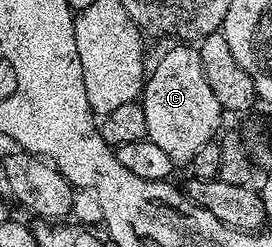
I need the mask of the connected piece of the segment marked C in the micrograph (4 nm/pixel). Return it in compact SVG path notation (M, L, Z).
M178 43L175 46L175 49L168 50L155 65L152 65L144 81L140 102L147 124L148 140L156 143L156 147L162 148L168 154L168 159L172 159L175 167L186 167L196 155L196 151L204 147L204 143L213 141L219 136L223 128L221 125L224 110L220 107L216 95L212 95L212 87L208 87L208 79L204 79L204 67L200 63L197 48L186 43Z

